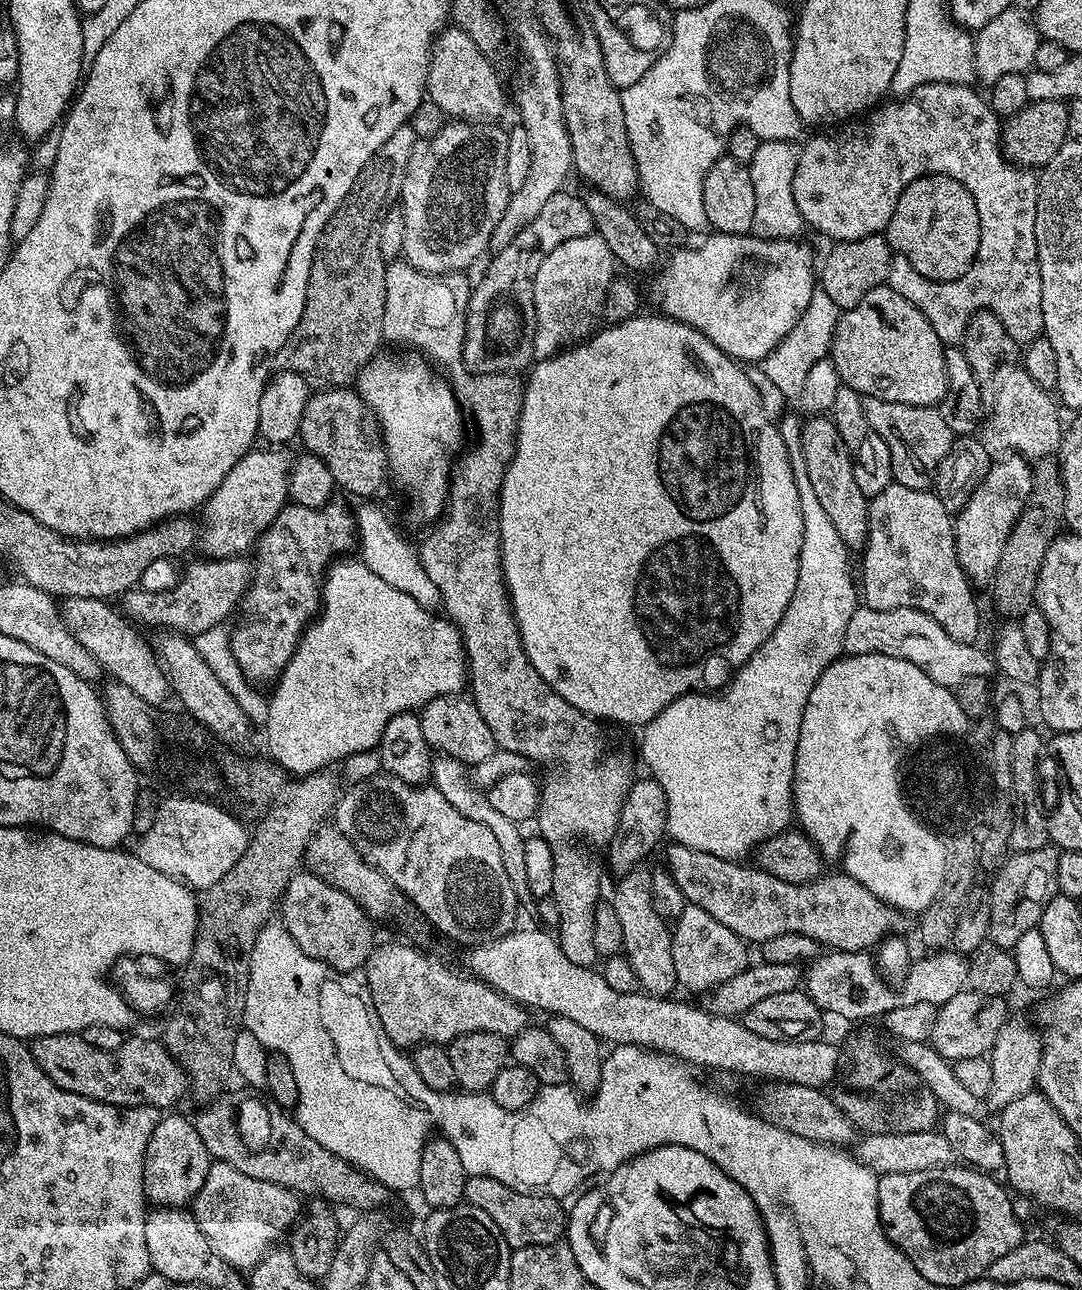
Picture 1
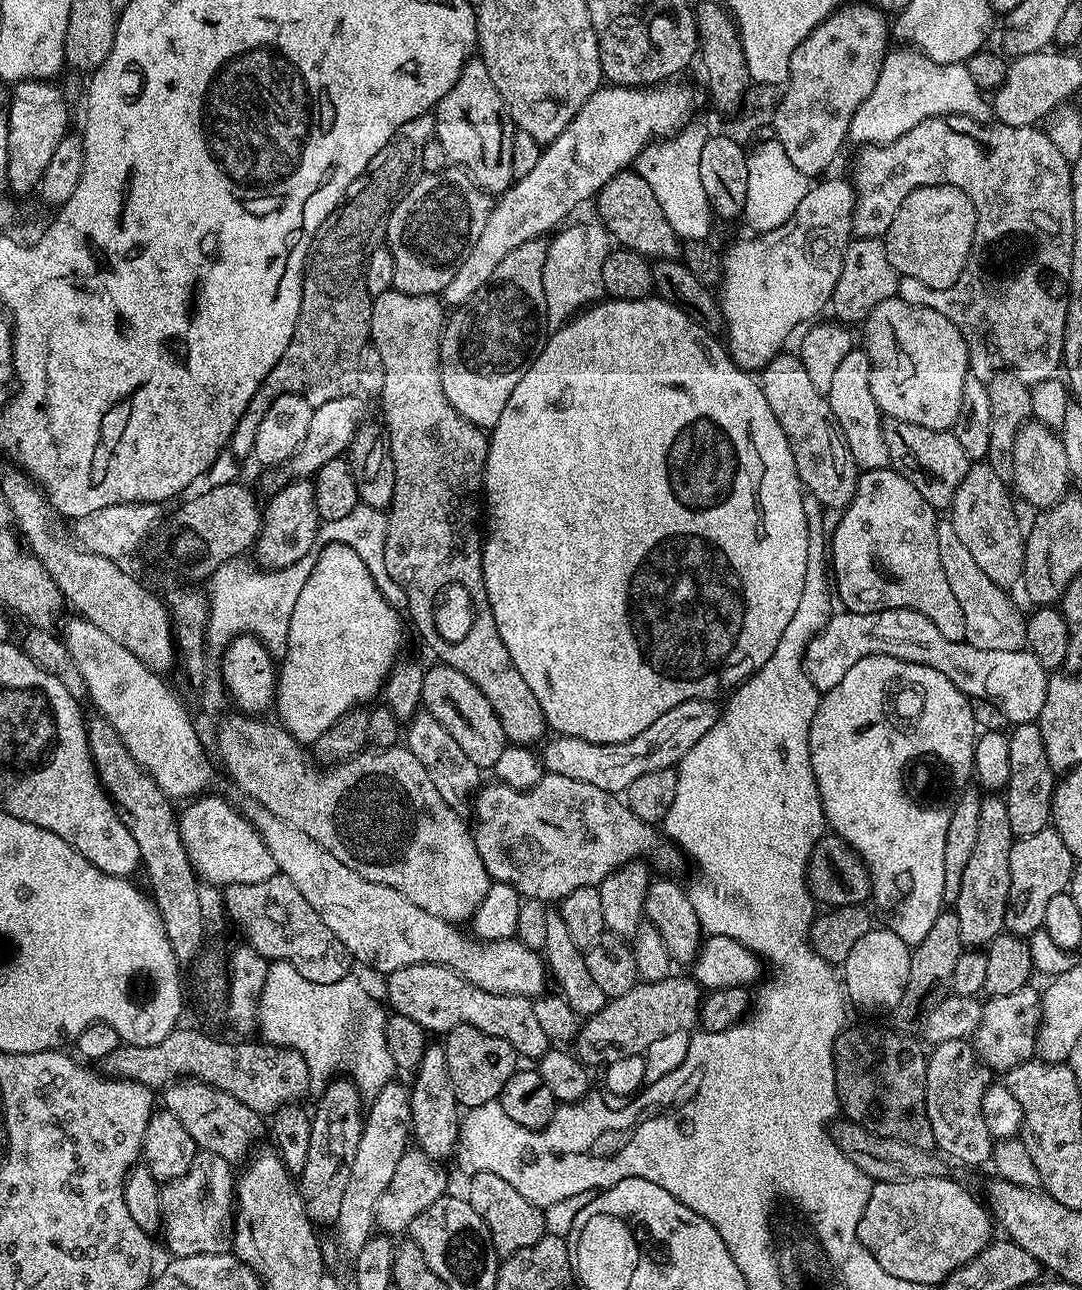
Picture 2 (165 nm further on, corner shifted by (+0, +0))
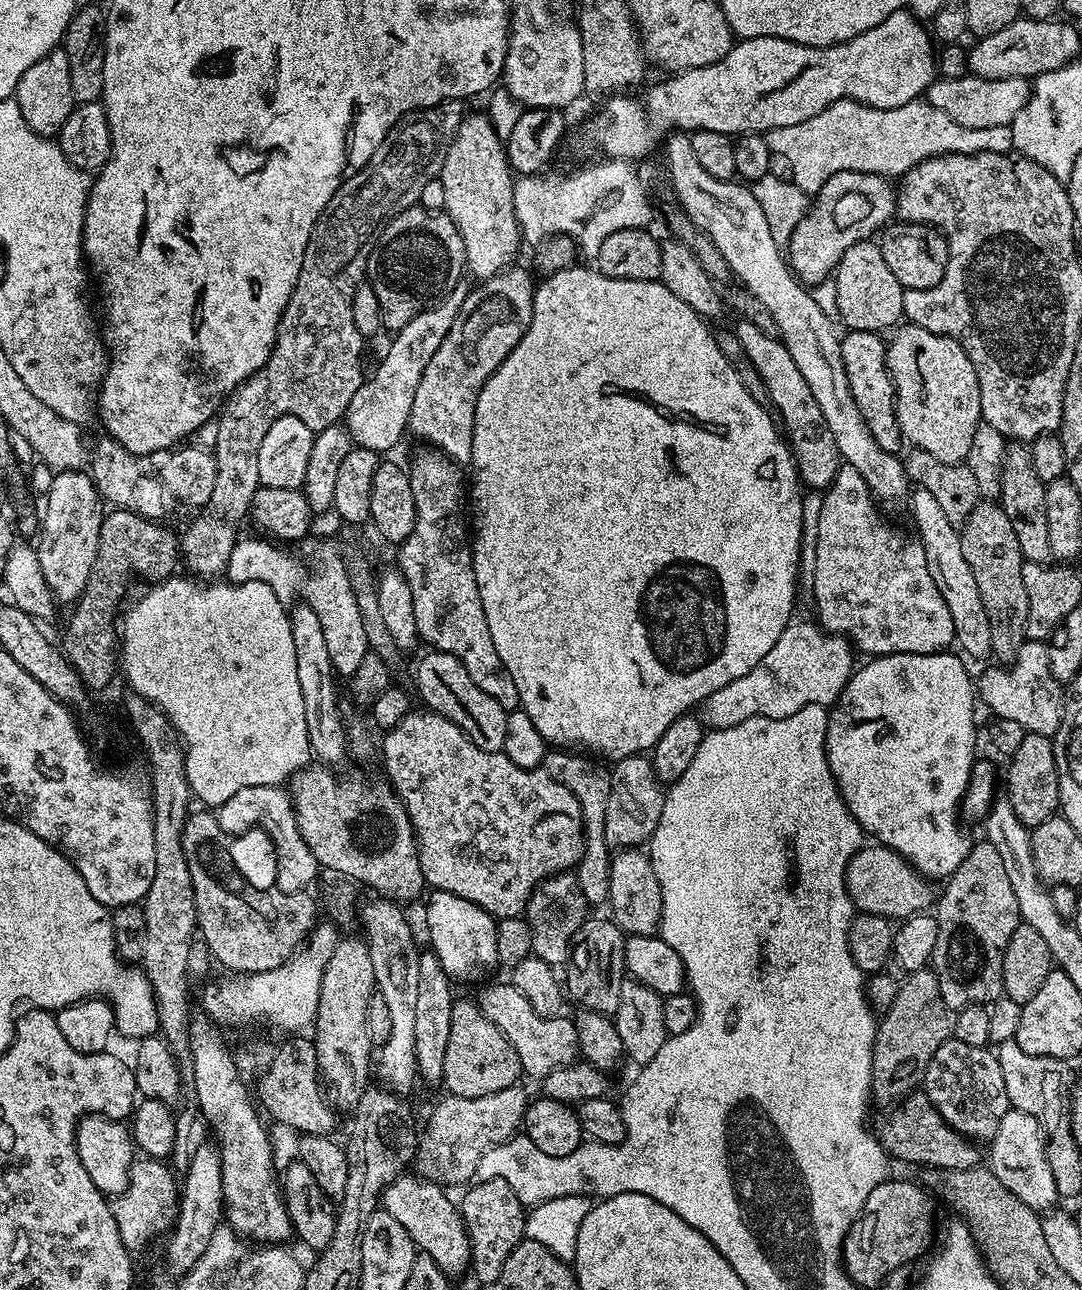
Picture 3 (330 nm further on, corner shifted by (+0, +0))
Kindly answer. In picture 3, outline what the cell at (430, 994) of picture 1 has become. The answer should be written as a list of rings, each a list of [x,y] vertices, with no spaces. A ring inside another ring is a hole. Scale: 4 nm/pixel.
[[[511,982],[492,984],[482,989],[478,1003],[482,1014],[486,1014],[486,1018],[490,1018],[490,1022],[502,1030],[510,1046],[514,1046],[514,1054],[518,1054],[518,1062],[525,1077],[543,1078],[554,1070],[568,1067],[577,1059],[580,1047],[575,1019],[567,1015],[542,1018],[542,1014],[538,1014],[538,1010],[526,1002],[522,990],[515,988]]]

